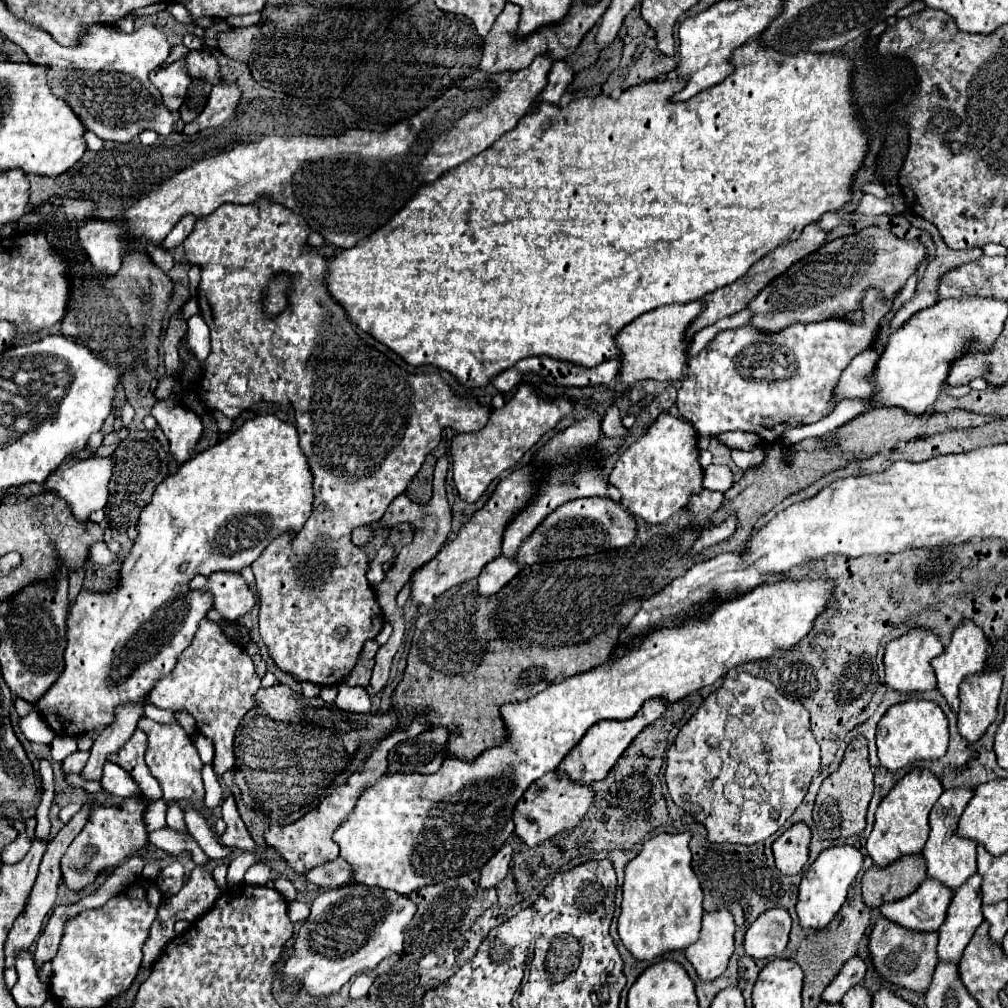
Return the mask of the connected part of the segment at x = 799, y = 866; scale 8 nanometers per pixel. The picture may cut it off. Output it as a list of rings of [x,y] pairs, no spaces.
[[[797,822],[773,842],[775,864],[783,874],[793,876],[805,868],[809,860],[809,840],[809,826],[805,822]]]

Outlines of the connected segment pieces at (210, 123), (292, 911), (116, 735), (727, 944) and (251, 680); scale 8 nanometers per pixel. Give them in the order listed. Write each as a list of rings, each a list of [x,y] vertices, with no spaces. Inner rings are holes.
[[[223,82],[219,86],[213,86],[205,110],[191,124],[185,124],[185,126],[189,126],[189,132],[185,132],[185,134],[193,136],[193,134],[199,134],[207,128],[215,128],[221,122],[229,120],[239,102],[239,96],[241,96],[241,90],[237,84]]]
[[[293,900],[293,902],[289,902],[289,910],[287,910],[287,914],[289,914],[289,920],[291,920],[293,924],[303,922],[303,920],[309,916],[309,906],[303,904],[303,902]]]
[[[119,706],[119,714],[115,714],[115,722],[111,722],[111,726],[103,728],[99,738],[93,742],[89,762],[81,774],[85,780],[99,780],[101,778],[103,764],[105,764],[107,756],[117,752],[131,738],[131,734],[137,728],[137,722],[143,716],[145,716],[143,708]]]
[[[713,910],[703,916],[703,930],[695,944],[685,950],[701,980],[711,982],[721,976],[733,954],[735,920],[729,910]]]
[[[201,620],[199,630],[187,650],[179,656],[171,674],[159,678],[151,688],[151,694],[143,698],[157,708],[163,710],[187,710],[195,722],[199,732],[203,732],[215,746],[215,772],[223,776],[227,770],[233,770],[235,756],[233,756],[233,740],[235,730],[241,718],[257,706],[255,692],[261,688],[261,680],[255,674],[253,660],[245,652],[245,648],[229,638],[217,622]]]

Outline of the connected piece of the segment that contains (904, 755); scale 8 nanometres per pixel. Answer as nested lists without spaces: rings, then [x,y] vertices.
[[[905,700],[891,706],[877,726],[879,762],[889,772],[895,772],[917,760],[941,758],[947,752],[949,722],[945,712],[929,700]]]

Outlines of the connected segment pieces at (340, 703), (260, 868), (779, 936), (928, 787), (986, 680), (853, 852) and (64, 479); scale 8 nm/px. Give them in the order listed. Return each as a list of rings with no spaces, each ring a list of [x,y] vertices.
[[[347,684],[339,686],[339,694],[335,700],[335,706],[339,710],[345,712],[355,712],[355,714],[369,714],[371,708],[371,698],[365,692],[365,688],[355,686],[355,688],[347,688]]]
[[[255,864],[255,866],[251,866],[251,870],[247,870],[245,882],[247,882],[247,884],[255,884],[255,886],[263,886],[263,884],[269,882],[269,876],[271,876],[269,866],[265,866],[265,864]]]
[[[783,908],[763,912],[745,934],[745,952],[753,958],[781,956],[791,932],[791,916]]]
[[[911,770],[907,772],[881,800],[875,812],[875,826],[867,840],[867,852],[875,866],[887,866],[901,856],[919,854],[929,836],[929,812],[943,792],[943,784],[931,770]]]
[[[997,670],[971,674],[961,682],[959,732],[969,742],[977,742],[997,716],[1001,694],[1001,674]]]
[[[831,846],[819,854],[819,858],[807,868],[799,886],[799,902],[797,914],[799,924],[803,928],[823,928],[827,926],[833,916],[839,912],[847,898],[847,890],[853,884],[857,872],[861,870],[863,856],[855,846]]]
[[[91,456],[85,460],[77,460],[71,468],[67,468],[67,464],[59,466],[49,480],[45,482],[45,486],[49,490],[53,490],[55,494],[59,494],[63,500],[67,500],[67,504],[71,506],[75,518],[79,522],[87,522],[89,520],[89,512],[99,510],[107,504],[107,496],[109,496],[109,480],[113,474],[113,456]]]

